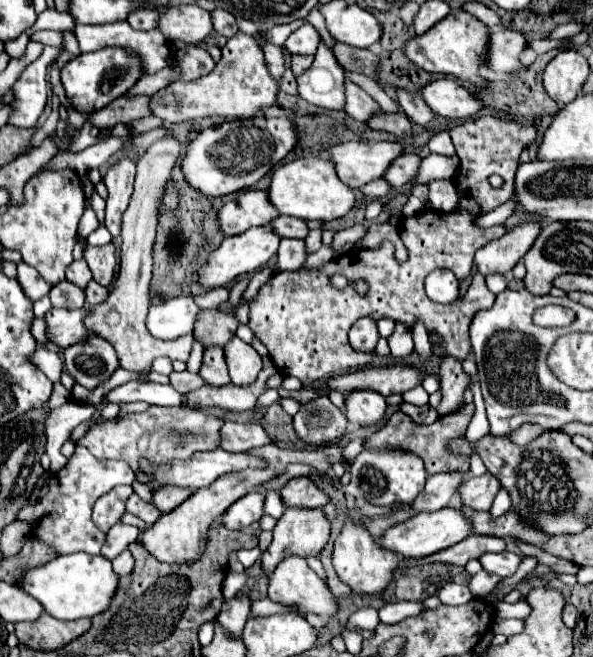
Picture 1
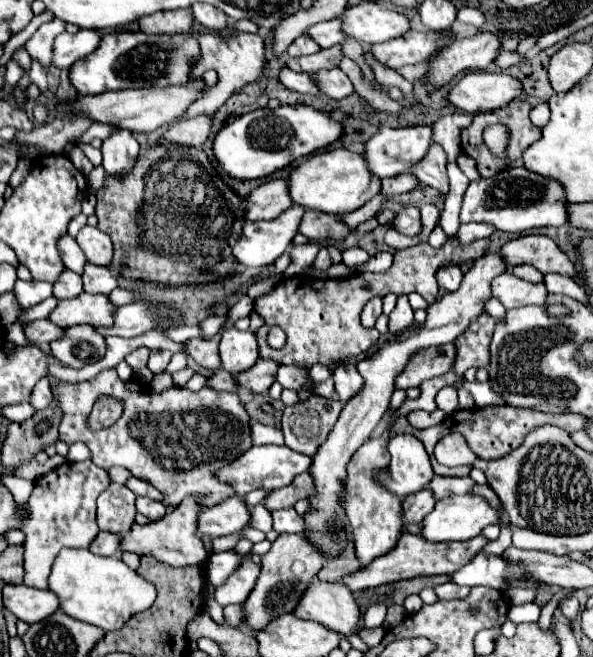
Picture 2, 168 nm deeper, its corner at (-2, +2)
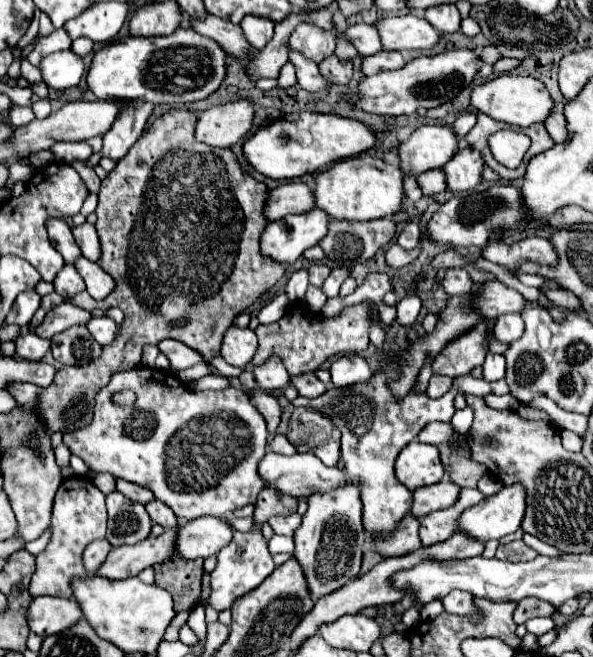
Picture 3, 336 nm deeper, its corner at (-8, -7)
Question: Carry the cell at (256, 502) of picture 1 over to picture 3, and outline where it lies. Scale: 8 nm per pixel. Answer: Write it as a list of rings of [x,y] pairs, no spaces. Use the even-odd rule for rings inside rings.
[[[198,517],[186,521],[178,529],[176,551],[184,559],[198,559],[216,555],[234,537],[234,527],[226,519],[218,517]]]

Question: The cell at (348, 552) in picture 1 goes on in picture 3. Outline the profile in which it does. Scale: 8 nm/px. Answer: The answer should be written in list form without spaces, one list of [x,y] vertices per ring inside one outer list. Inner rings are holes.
[[[388,364],[386,369],[379,369],[378,373],[374,373],[366,383],[360,383],[360,385],[354,385],[354,387],[346,387],[346,389],[328,389],[324,395],[316,397],[316,399],[306,399],[306,397],[296,397],[292,401],[294,407],[312,407],[312,409],[318,409],[322,411],[324,415],[328,415],[336,427],[342,431],[342,447],[340,447],[340,453],[342,453],[342,463],[344,463],[344,471],[348,473],[348,477],[352,481],[362,481],[362,499],[364,499],[364,513],[362,513],[362,525],[366,529],[366,535],[370,539],[376,539],[380,535],[384,537],[390,537],[390,533],[394,533],[394,529],[398,527],[398,521],[402,521],[402,517],[408,515],[410,511],[410,505],[412,505],[412,493],[396,479],[394,475],[394,461],[398,457],[398,453],[420,433],[420,429],[432,421],[450,421],[452,415],[454,415],[454,397],[456,395],[464,395],[464,393],[474,393],[478,397],[486,395],[486,393],[496,393],[496,395],[504,395],[508,393],[508,385],[504,379],[500,381],[494,381],[494,383],[488,383],[484,379],[476,379],[472,375],[468,377],[458,377],[456,383],[452,383],[450,391],[444,393],[442,397],[438,399],[430,399],[426,395],[414,395],[414,393],[408,393],[404,397],[404,401],[394,401],[390,389],[388,389],[388,379],[395,379],[398,377],[398,371],[394,365]]]

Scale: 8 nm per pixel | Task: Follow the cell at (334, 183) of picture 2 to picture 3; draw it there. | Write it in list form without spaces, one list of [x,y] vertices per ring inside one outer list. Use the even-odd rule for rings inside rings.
[[[352,157],[330,165],[316,175],[314,199],[316,207],[326,211],[332,219],[370,221],[392,215],[402,207],[402,171],[376,157]]]

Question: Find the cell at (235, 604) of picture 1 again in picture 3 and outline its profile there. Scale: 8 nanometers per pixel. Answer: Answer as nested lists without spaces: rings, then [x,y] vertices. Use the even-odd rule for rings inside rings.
[[[256,527],[252,533],[234,533],[234,539],[230,541],[230,545],[226,545],[220,553],[218,553],[218,565],[212,571],[212,595],[210,595],[210,605],[216,611],[224,611],[230,609],[232,603],[240,597],[244,597],[246,593],[250,593],[252,589],[256,589],[272,571],[274,571],[274,561],[270,557],[268,551],[268,543],[264,541],[260,529]]]

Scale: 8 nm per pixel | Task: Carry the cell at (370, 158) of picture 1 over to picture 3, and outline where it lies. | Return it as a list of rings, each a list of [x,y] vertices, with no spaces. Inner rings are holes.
[[[422,125],[412,131],[406,141],[400,141],[398,157],[404,177],[416,177],[424,171],[438,169],[456,153],[458,141],[446,125]]]

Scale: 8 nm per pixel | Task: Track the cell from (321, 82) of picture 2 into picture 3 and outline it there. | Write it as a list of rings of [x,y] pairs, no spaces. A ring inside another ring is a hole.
[[[290,51],[290,61],[296,67],[298,85],[308,93],[318,93],[322,89],[330,89],[330,81],[322,81],[322,73],[318,73],[318,65],[314,61],[308,61],[304,55]]]

